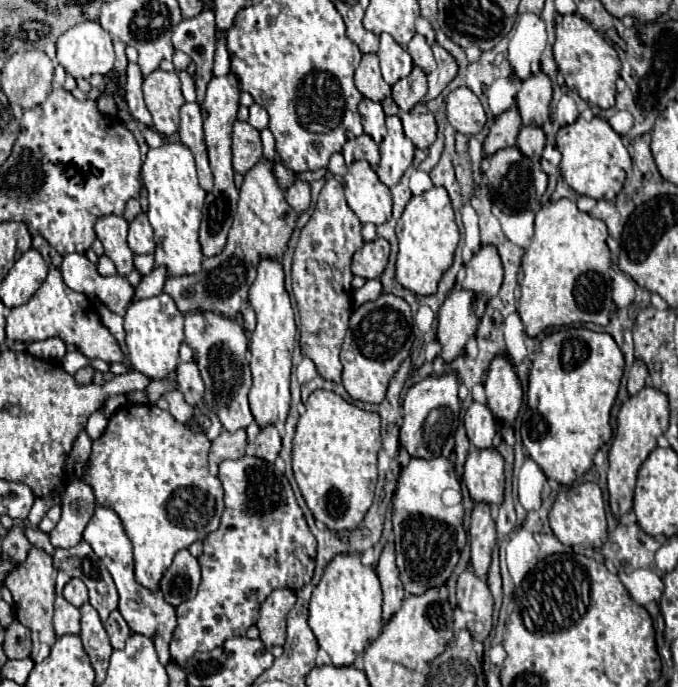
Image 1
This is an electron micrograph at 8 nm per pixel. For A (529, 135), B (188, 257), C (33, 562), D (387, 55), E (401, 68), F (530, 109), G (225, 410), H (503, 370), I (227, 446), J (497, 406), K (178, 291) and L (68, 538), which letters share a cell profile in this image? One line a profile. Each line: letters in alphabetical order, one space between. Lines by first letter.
A
B
C
D E
F
G
H J
I
K
L

